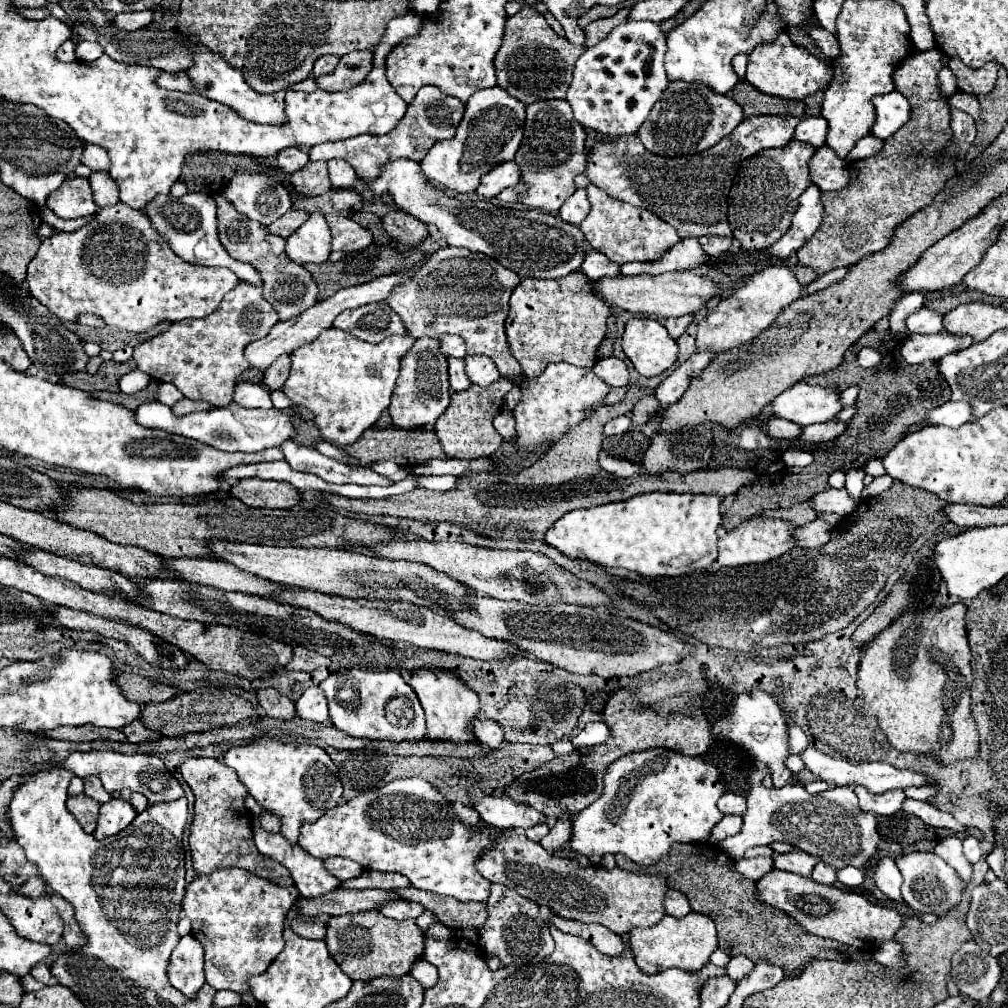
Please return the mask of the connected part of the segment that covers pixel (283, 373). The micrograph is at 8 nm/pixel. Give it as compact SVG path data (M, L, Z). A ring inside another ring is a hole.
M280 355L266 371L264 371L264 383L268 389L280 389L282 383L288 379L290 371L290 355Z

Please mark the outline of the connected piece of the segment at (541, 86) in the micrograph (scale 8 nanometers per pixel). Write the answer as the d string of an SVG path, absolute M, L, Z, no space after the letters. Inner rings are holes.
M522 7L516 15L506 19L504 41L494 59L498 85L526 105L538 99L564 99L572 81L574 63L584 49L586 47L572 45L558 37L544 15L534 7Z

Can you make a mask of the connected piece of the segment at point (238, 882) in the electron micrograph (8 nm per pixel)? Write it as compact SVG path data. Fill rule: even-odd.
M216 869L212 875L196 875L186 887L182 911L192 921L192 937L204 945L206 983L214 989L250 993L248 979L268 969L282 951L282 923L298 897L296 887L278 887L244 869Z

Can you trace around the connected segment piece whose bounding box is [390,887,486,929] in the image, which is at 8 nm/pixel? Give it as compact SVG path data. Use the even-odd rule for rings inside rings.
M416 887L406 889L390 889L404 901L420 903L424 909L432 911L440 923L450 929L478 929L486 919L486 905L484 903L462 903L456 899L446 899L442 895L430 895L430 891L418 891Z

